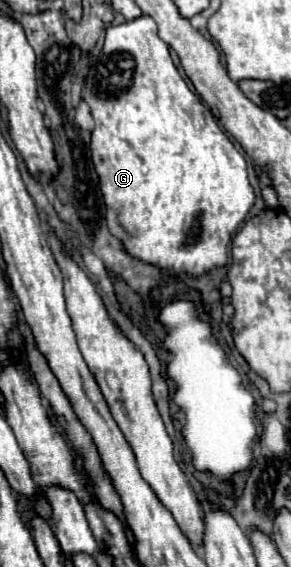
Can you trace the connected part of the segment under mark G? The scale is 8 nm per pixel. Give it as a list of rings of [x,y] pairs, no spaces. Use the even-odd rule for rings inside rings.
[[[141,16],[133,22],[125,22],[125,24],[107,28],[103,50],[101,50],[97,62],[91,66],[91,72],[89,72],[85,86],[83,86],[83,100],[89,104],[91,116],[95,118],[95,130],[91,136],[91,160],[93,160],[95,172],[99,176],[101,194],[103,194],[103,200],[107,206],[107,226],[109,226],[111,234],[121,240],[123,250],[131,258],[153,264],[153,266],[167,270],[171,274],[185,272],[189,276],[201,276],[213,268],[225,266],[227,264],[227,248],[231,242],[231,232],[235,232],[239,228],[239,224],[245,220],[247,212],[251,210],[251,206],[255,202],[253,188],[249,186],[249,180],[247,180],[247,164],[245,164],[245,158],[239,154],[239,150],[231,144],[231,140],[219,128],[211,110],[203,106],[203,102],[189,90],[189,86],[181,78],[179,70],[175,68],[175,64],[171,60],[169,46],[157,36],[157,24],[153,22],[153,18]]]

